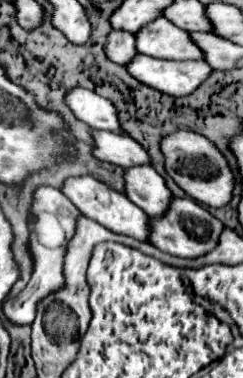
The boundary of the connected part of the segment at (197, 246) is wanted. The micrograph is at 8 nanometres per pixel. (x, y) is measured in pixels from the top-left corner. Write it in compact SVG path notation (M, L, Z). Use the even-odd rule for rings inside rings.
M174 197L172 205L168 205L168 213L164 213L164 217L148 219L148 225L152 225L152 245L154 247L170 255L190 257L190 259L212 251L224 229L224 225L216 217L212 217L204 207L200 207L188 197Z

